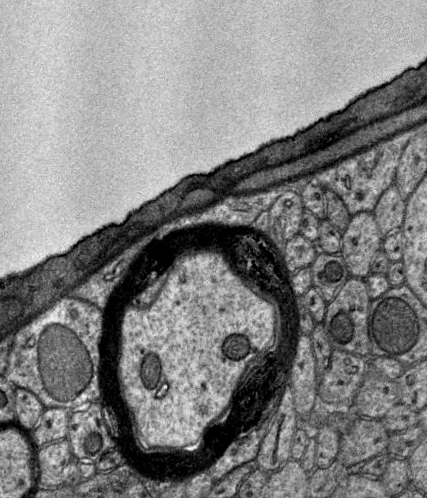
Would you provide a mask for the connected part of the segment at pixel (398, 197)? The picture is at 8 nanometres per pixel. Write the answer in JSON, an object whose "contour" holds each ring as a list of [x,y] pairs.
{"contour":[[[394,183],[380,196],[373,214],[383,237],[395,230],[401,230],[406,211],[404,199]]]}

